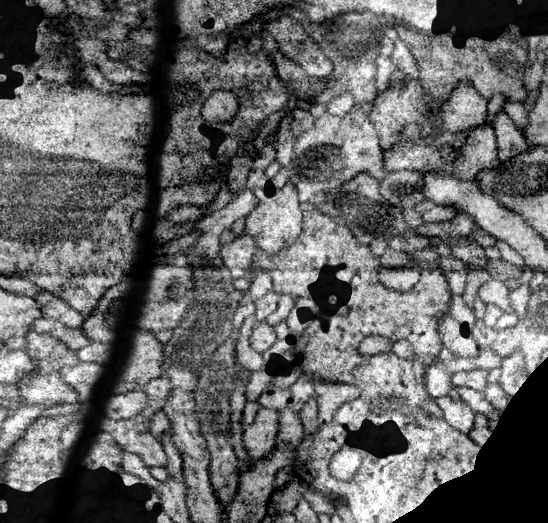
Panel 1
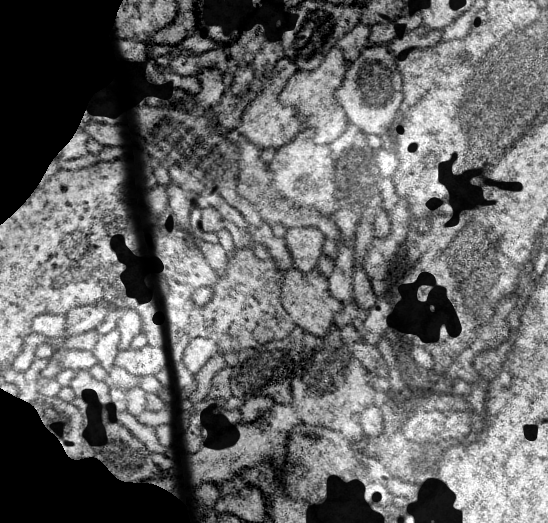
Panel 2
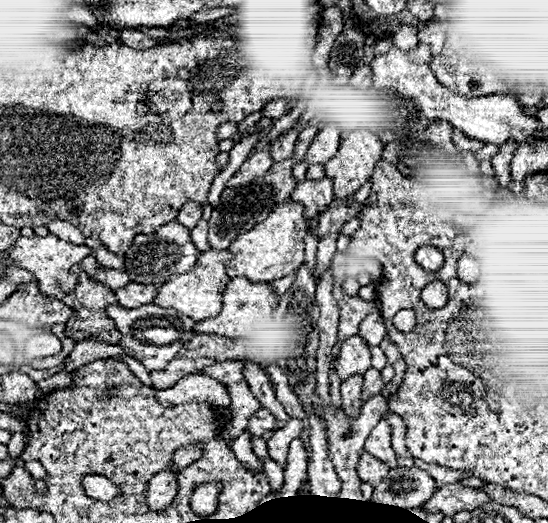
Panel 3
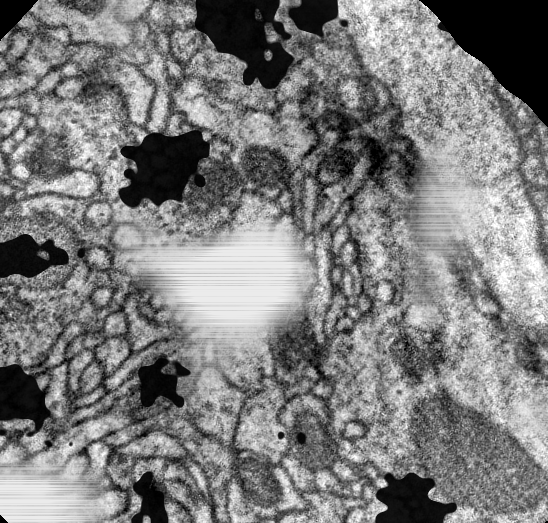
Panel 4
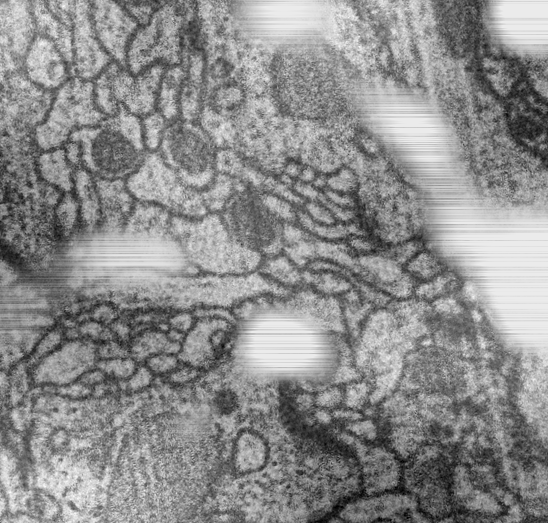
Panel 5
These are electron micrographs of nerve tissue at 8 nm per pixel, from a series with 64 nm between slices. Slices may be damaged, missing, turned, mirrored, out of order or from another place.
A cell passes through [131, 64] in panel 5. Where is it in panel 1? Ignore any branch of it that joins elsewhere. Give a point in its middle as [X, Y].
[5, 316]

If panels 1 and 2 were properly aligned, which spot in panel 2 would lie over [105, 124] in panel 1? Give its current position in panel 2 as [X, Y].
[535, 189]

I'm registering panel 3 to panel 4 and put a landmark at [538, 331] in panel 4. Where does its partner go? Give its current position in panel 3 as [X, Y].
[86, 20]

